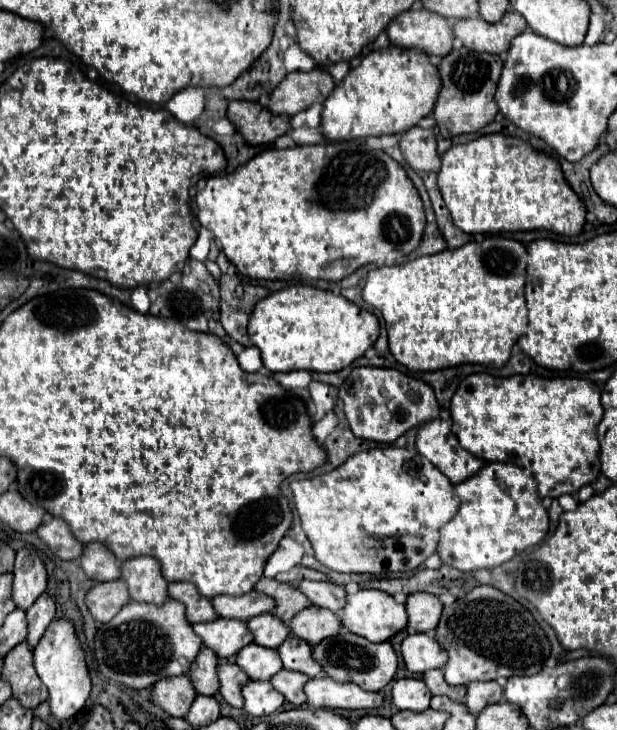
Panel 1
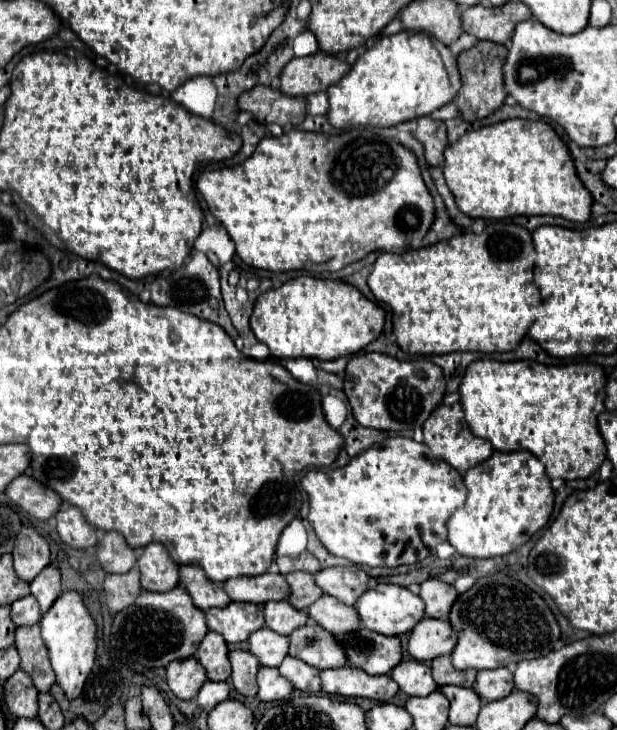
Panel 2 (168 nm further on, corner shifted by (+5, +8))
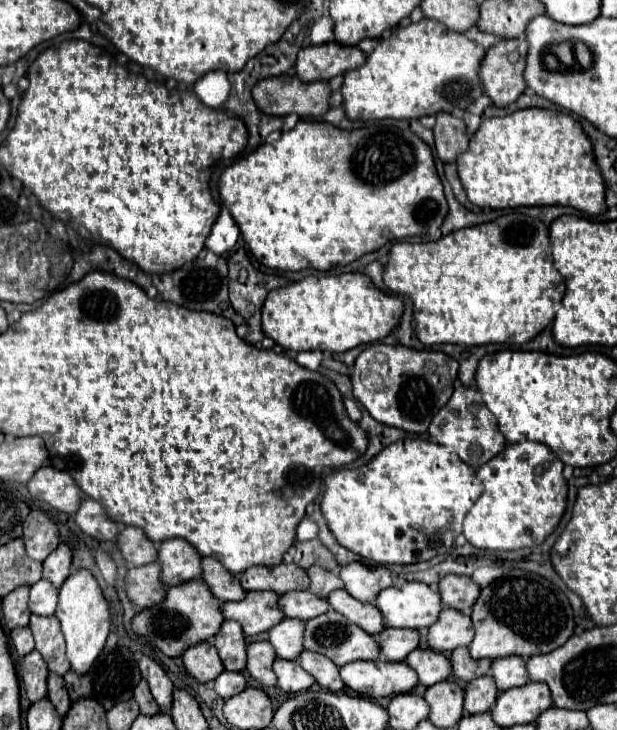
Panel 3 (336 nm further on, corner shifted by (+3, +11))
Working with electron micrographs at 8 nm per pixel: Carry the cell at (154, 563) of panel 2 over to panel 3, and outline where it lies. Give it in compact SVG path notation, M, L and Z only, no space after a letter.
M166 539L158 547L158 563L162 567L160 581L164 587L180 585L192 579L198 579L200 569L200 555L198 551L182 541L182 539Z

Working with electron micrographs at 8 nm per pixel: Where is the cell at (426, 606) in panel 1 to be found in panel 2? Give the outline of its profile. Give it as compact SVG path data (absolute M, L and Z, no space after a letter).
M442 580L422 582L420 598L426 602L426 616L430 618L448 618L448 612L458 596L458 590L452 584Z

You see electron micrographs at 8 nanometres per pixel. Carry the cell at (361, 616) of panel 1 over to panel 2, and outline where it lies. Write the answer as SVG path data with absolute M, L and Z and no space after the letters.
M378 584L360 596L354 606L368 630L412 630L424 618L424 600L408 588Z

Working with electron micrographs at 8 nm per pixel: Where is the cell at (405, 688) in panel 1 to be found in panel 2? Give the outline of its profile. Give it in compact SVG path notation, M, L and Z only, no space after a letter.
M418 660L400 662L392 670L392 678L400 684L400 690L410 696L428 696L438 688L438 684L432 680L432 668L428 668L426 662Z

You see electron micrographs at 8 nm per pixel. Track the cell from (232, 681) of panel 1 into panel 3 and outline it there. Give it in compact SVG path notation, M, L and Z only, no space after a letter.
M260 641L260 643L250 643L246 647L246 671L248 675L258 681L264 689L274 687L274 673L272 673L272 663L276 659L276 653L272 649L272 645L268 641Z

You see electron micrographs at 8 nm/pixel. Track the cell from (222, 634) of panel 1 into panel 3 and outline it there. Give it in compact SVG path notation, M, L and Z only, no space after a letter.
M250 591L240 601L222 603L224 619L238 621L242 625L244 637L252 637L268 631L274 623L282 621L284 615L276 607L278 595L270 591Z

